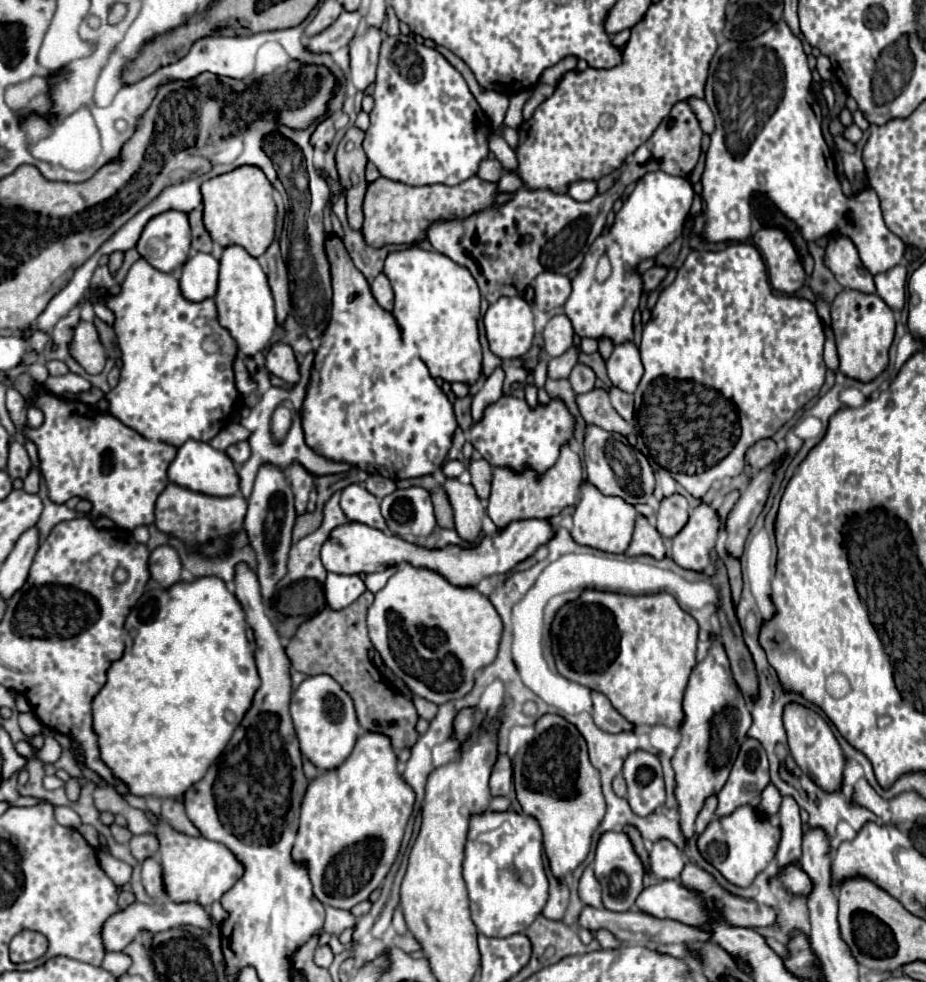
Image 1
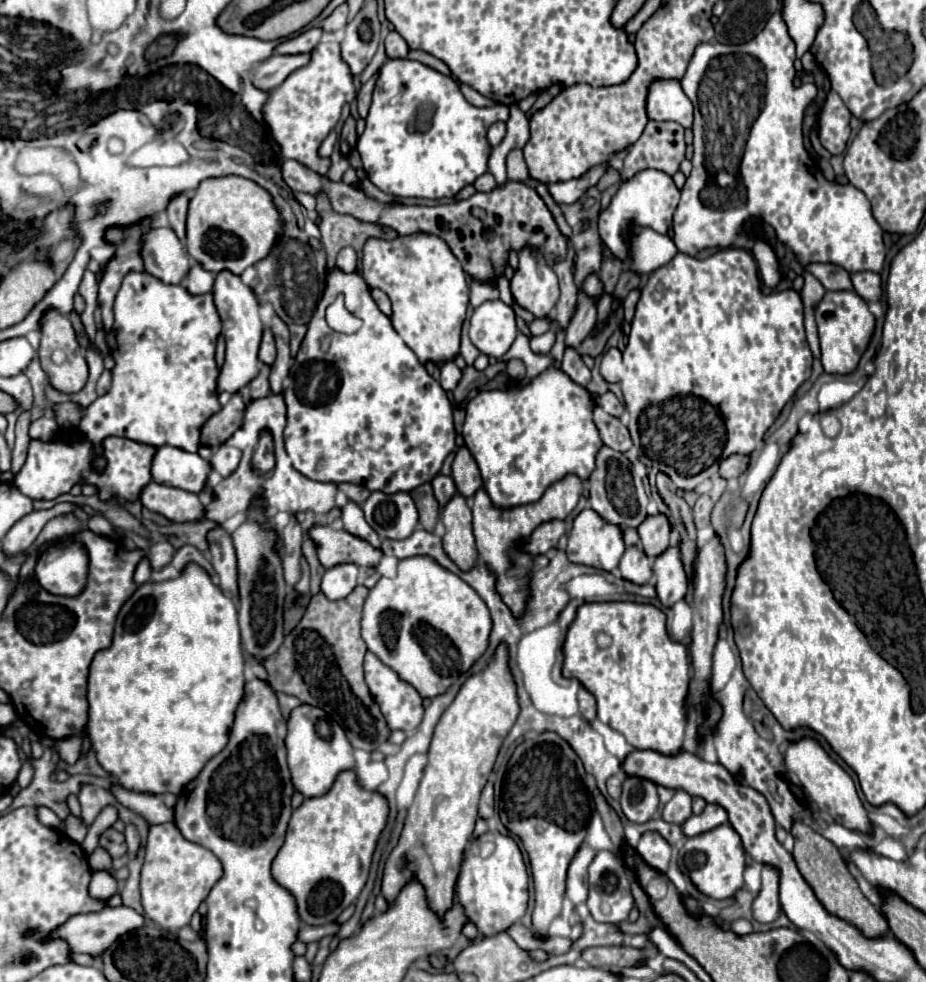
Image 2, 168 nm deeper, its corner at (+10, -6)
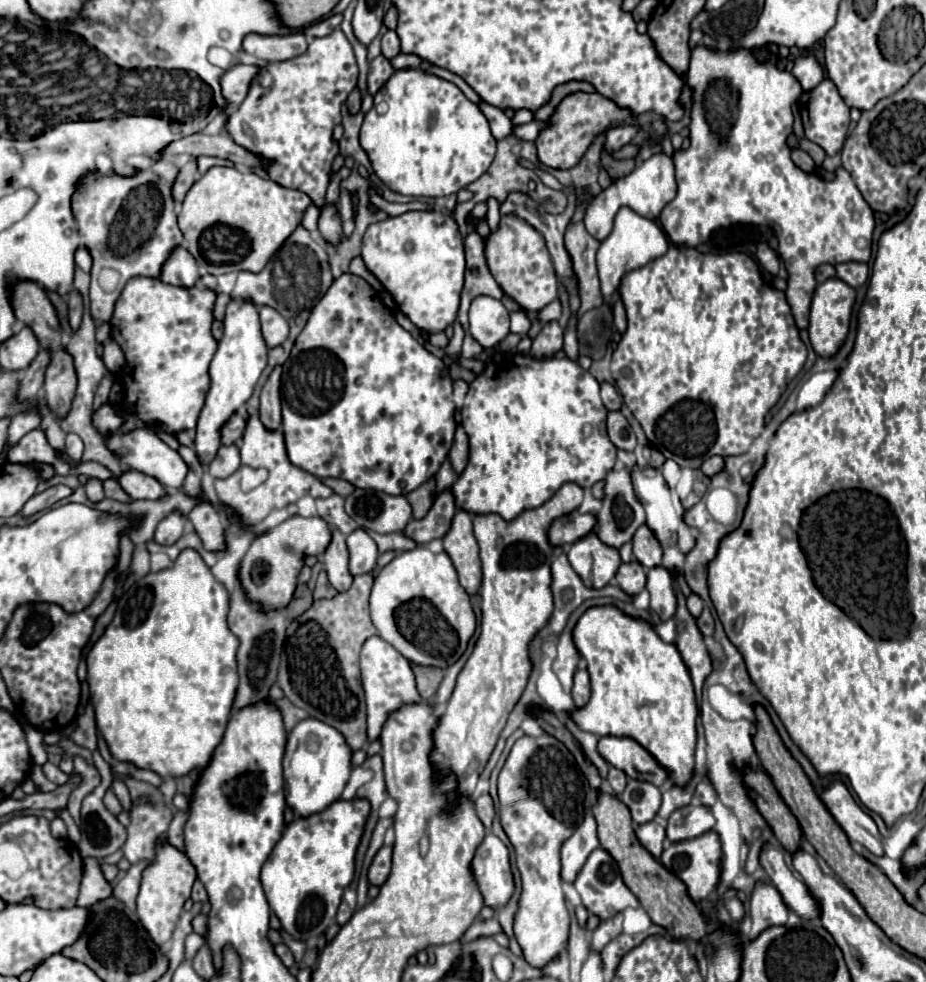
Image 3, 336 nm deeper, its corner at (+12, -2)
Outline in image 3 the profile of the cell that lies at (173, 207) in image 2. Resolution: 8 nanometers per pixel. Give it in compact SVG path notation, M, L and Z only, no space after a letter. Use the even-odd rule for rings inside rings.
M191 157L189 163L179 171L179 175L177 175L175 183L173 183L173 189L171 189L173 199L175 199L177 203L181 203L181 201L185 199L187 191L189 191L191 185L195 183L195 179L197 179L197 165L195 165L195 157Z

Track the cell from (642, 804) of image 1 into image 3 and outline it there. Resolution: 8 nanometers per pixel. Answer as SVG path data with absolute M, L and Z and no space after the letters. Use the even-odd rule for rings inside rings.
M629 779L621 801L629 807L635 823L647 823L657 815L657 809L661 805L661 791L649 781Z

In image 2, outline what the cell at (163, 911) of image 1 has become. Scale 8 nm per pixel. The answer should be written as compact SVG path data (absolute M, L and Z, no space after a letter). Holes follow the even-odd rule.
M105 905L101 911L95 913L79 913L73 915L71 919L67 919L63 925L59 925L57 929L51 931L51 939L63 939L67 941L69 949L75 953L87 953L87 955L99 955L99 951L105 951L119 935L139 929L145 925L143 915L139 915L137 911L121 905L121 907L109 907Z

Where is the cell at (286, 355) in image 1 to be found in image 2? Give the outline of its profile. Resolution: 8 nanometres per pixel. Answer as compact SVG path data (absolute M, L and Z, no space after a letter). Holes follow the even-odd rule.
M265 327L263 331L263 341L261 341L261 349L259 349L259 359L267 365L271 365L275 361L275 337L271 333L269 327Z

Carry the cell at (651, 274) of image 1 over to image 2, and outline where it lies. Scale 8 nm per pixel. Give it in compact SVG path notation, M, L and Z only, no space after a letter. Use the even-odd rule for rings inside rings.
M633 289L633 291L631 291L627 297L625 297L625 301L623 301L623 309L625 309L625 321L627 321L627 323L633 319L637 299L639 299L639 291L635 291L635 289Z

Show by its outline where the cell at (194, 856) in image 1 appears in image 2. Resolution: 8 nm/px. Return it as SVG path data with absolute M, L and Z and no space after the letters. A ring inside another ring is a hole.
M175 823L151 825L145 845L145 863L141 869L141 903L145 917L169 931L189 925L191 915L209 895L221 873L219 859L215 859L215 855L205 847L183 839Z

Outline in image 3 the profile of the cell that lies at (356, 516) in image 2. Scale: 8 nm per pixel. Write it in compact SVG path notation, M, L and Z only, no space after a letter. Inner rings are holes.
M355 529L351 535L347 535L347 547L349 547L349 571L351 575L371 573L377 561L377 545L369 537L365 529Z

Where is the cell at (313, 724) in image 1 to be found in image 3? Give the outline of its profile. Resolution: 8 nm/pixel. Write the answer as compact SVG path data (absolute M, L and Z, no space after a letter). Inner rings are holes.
M313 717L299 721L287 737L283 769L285 769L285 799L297 815L313 815L323 811L327 805L337 801L343 793L343 787L351 775L351 755L345 747L345 739L333 731L327 723L321 723Z

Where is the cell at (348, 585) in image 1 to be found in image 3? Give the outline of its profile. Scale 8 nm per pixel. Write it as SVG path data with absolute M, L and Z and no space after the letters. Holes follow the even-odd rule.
M333 531L333 539L323 555L323 565L329 577L329 583L337 591L347 591L351 587L353 575L349 573L349 551L345 545L345 535L341 531Z

